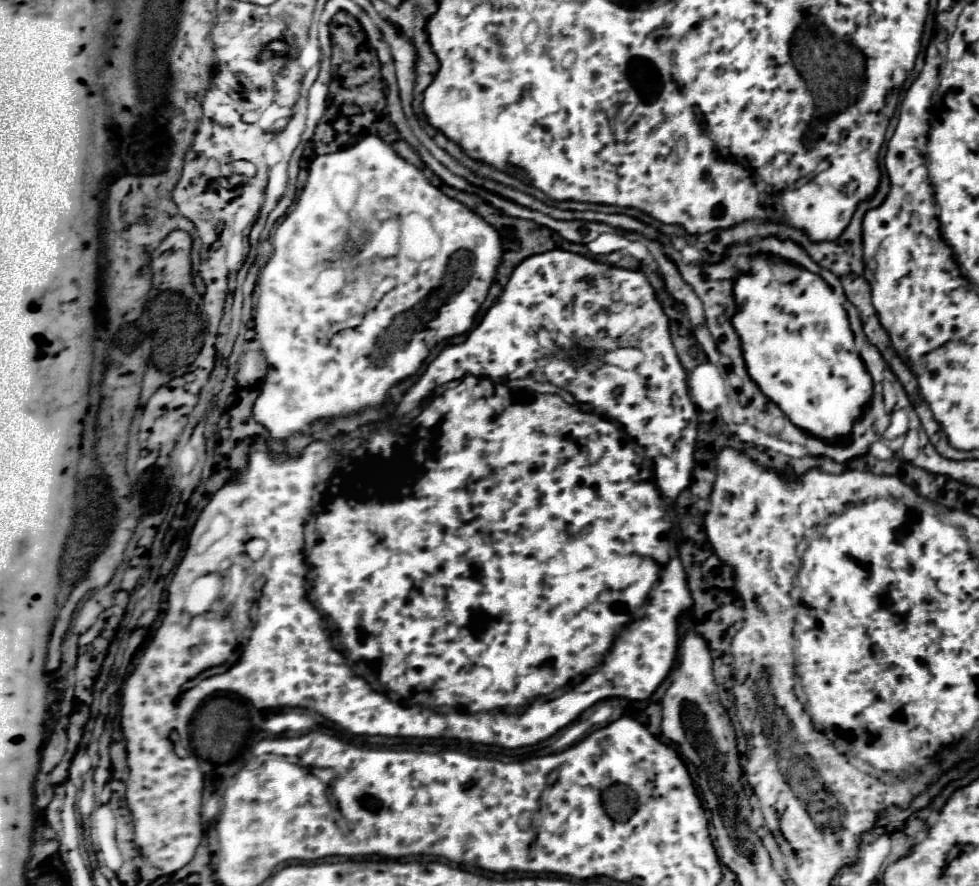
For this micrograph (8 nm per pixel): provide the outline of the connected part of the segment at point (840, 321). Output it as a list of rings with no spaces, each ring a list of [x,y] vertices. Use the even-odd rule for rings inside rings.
[[[753,254],[749,270],[733,280],[733,298],[737,312],[731,322],[741,338],[747,372],[761,392],[773,400],[795,426],[807,430],[809,434],[827,442],[847,438],[853,422],[861,416],[863,406],[871,398],[873,384],[863,360],[859,360],[859,352],[855,350],[855,338],[851,334],[847,312],[831,286],[827,286],[819,274],[793,266],[783,258]]]

